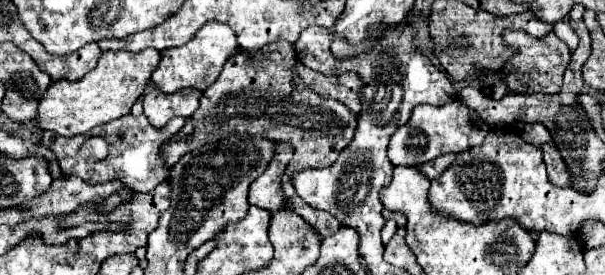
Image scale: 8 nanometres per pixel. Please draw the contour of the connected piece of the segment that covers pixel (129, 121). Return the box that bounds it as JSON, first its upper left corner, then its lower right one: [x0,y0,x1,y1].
[42,115,186,193]

